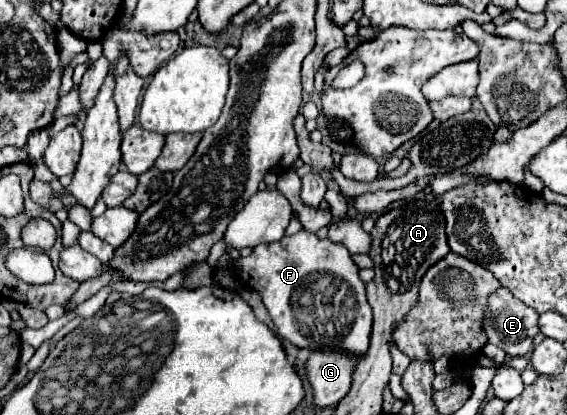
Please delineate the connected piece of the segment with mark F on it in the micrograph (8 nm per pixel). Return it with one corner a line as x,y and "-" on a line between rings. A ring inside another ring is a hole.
302,230
294,236
284,236
276,242
260,244
252,250
250,256
240,256
232,260
228,254
222,254
216,266
208,266
206,260
188,266
184,274
184,288
194,290
200,286
210,286
214,282
214,274
218,270
232,270
244,284
254,288
260,296
272,322
276,324
278,336
292,342
298,348
318,348
318,350
344,350
348,354
366,354
370,342
370,326
372,326
372,310
366,300
366,284
358,276
358,266
352,260
352,254
344,244
336,244
330,238
318,238
314,232

